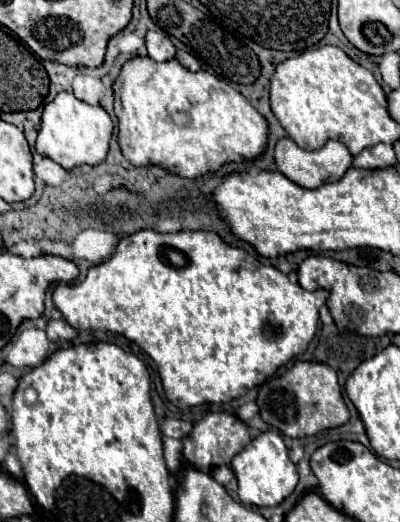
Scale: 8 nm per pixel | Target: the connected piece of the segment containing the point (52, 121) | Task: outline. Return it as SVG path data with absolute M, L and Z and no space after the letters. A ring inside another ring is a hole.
M58 93L54 101L44 105L42 127L36 139L36 151L54 159L64 169L72 171L82 165L98 165L104 161L110 145L114 123L100 105L88 105L76 99L72 93Z

